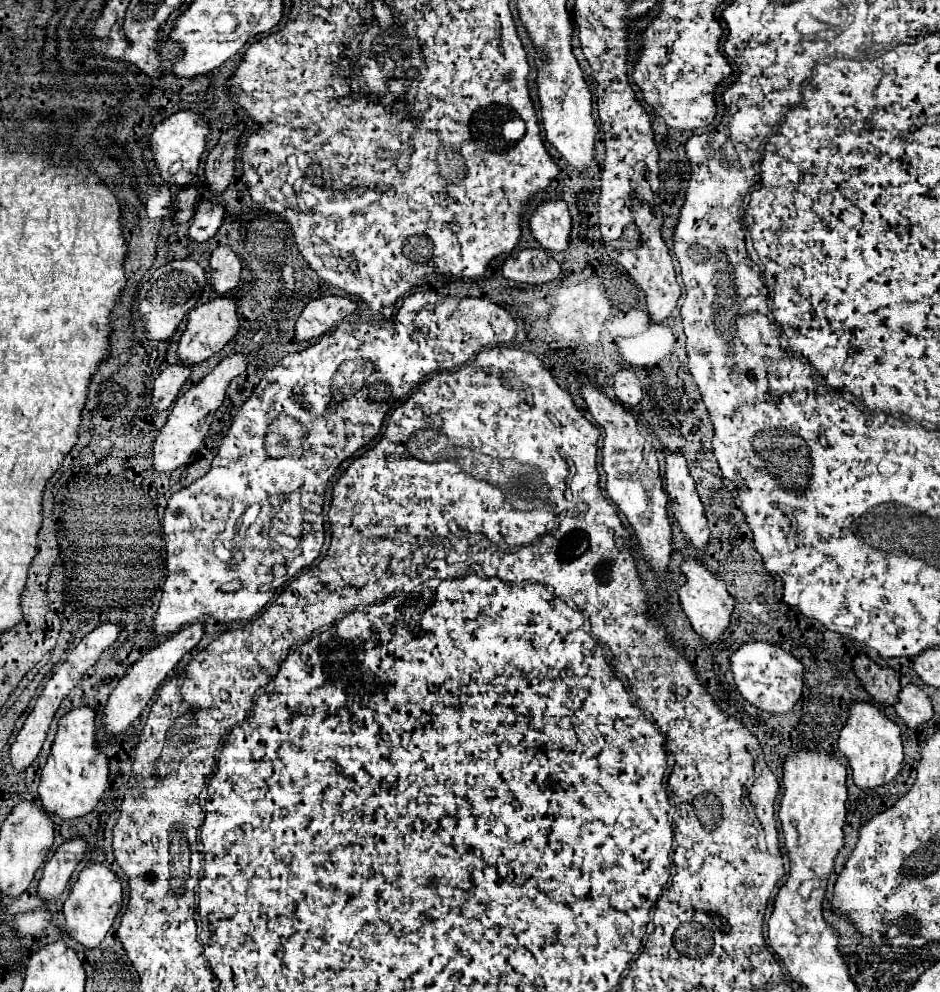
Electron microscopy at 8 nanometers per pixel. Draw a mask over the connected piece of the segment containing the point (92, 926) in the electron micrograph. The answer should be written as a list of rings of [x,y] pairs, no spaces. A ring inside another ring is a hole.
[[[100,863],[84,867],[62,907],[62,913],[66,917],[66,931],[70,933],[70,937],[74,937],[84,947],[98,947],[112,927],[118,911],[122,909],[122,897],[122,883],[112,869]]]

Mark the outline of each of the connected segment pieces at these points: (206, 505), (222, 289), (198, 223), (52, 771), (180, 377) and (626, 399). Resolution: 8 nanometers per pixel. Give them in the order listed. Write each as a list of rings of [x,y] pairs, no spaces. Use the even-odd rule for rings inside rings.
[[[434,290],[418,291],[403,299],[394,319],[377,326],[340,323],[334,333],[324,335],[316,345],[284,357],[280,365],[264,373],[250,399],[234,417],[210,471],[192,485],[176,491],[166,505],[162,533],[168,553],[168,577],[162,585],[160,605],[154,615],[154,635],[164,637],[176,633],[180,627],[204,615],[212,615],[224,623],[254,617],[288,579],[320,557],[324,545],[322,509],[326,485],[342,461],[378,435],[396,399],[402,401],[432,373],[464,365],[484,347],[508,343],[514,335],[516,321],[504,307],[492,303],[488,297],[444,297]],[[330,393],[332,397],[356,395],[336,403]],[[250,505],[262,507],[258,521],[266,523],[272,519],[290,523],[292,515],[288,505],[296,505],[296,509],[302,511],[300,537],[284,533],[274,537],[274,541],[288,551],[300,549],[298,567],[288,563],[284,577],[274,577],[272,567],[252,563],[252,555],[242,555],[252,553],[252,547],[244,551],[246,529],[242,529],[246,527],[242,513]],[[222,541],[232,549],[230,563],[216,559],[214,551]]]
[[[228,245],[216,247],[210,257],[210,275],[214,291],[224,295],[230,289],[234,289],[240,281],[240,273],[242,273],[240,257]]]
[[[200,201],[200,207],[196,209],[196,215],[190,223],[190,239],[192,241],[208,241],[216,235],[224,221],[224,205],[214,201]]]
[[[74,707],[62,719],[58,727],[58,735],[52,745],[52,753],[42,769],[38,795],[42,799],[42,807],[58,815],[60,819],[74,819],[90,813],[102,793],[106,791],[108,783],[108,765],[110,757],[98,749],[96,741],[96,725],[94,725],[96,711],[92,707]]]
[[[176,363],[166,367],[154,381],[154,395],[152,405],[156,411],[168,409],[178,397],[182,385],[190,379],[190,369],[184,369],[184,365]]]
[[[622,369],[614,375],[614,391],[616,391],[618,401],[622,401],[624,405],[630,405],[630,407],[638,405],[642,399],[640,381],[630,369]]]

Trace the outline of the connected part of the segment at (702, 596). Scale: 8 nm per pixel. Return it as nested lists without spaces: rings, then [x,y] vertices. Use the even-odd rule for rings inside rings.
[[[694,557],[684,559],[680,563],[680,571],[686,575],[686,583],[678,589],[680,607],[684,609],[686,617],[690,619],[694,631],[698,635],[702,635],[708,643],[714,643],[726,631],[726,627],[730,623],[730,615],[732,615],[732,609],[734,609],[734,599],[726,591],[726,583],[722,579],[718,579],[716,575],[712,575],[712,571],[704,565],[702,559],[694,559]]]

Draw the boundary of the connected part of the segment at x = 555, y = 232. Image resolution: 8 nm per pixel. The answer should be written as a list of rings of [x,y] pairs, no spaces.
[[[544,201],[540,203],[528,219],[532,237],[546,251],[566,251],[570,243],[572,217],[564,201]]]

